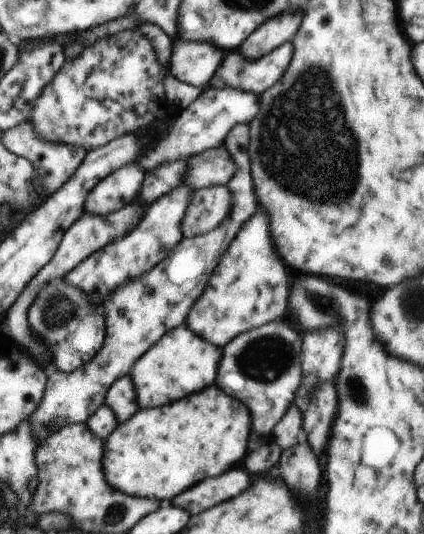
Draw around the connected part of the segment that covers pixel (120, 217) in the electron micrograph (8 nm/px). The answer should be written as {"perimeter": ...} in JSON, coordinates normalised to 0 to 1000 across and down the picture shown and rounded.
{"perimeter":[[[314,378],[314,382],[295,386],[295,390],[281,393],[281,397],[267,397],[262,404],[205,404],[205,401],[191,404],[191,412],[177,416],[177,423],[167,423],[167,427],[153,434],[149,453],[144,453],[139,468],[130,472],[130,479],[120,483],[120,491],[83,517],[83,524],[59,539],[59,543],[64,543],[64,554],[87,554],[92,539],[97,539],[111,524],[149,521],[163,506],[172,506],[182,494],[191,494],[215,472],[229,472],[229,468],[238,468],[243,461],[252,461],[257,453],[267,453],[271,446],[304,438],[304,434],[333,416],[337,401],[342,401],[342,397],[328,390],[328,382]]]}

